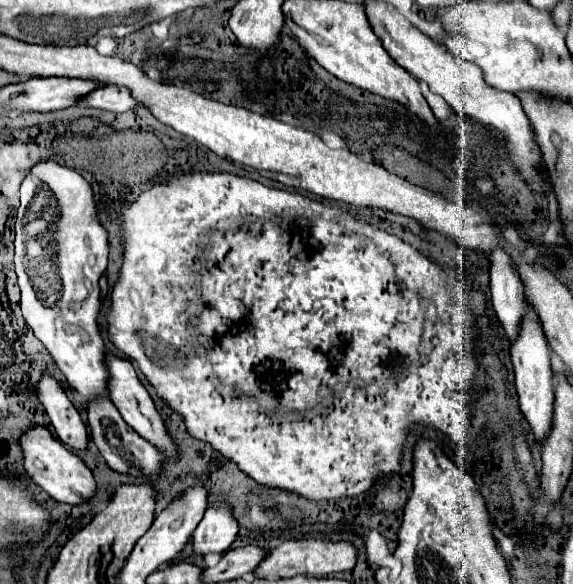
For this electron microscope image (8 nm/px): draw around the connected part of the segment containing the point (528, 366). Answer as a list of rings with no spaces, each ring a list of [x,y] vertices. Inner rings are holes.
[[[528,307],[528,313],[524,317],[520,335],[518,335],[516,343],[512,345],[510,353],[512,353],[514,385],[516,385],[516,393],[518,393],[520,413],[528,421],[532,433],[534,433],[534,439],[538,443],[542,443],[544,437],[552,429],[552,413],[554,413],[554,385],[552,385],[552,379],[554,379],[554,375],[552,375],[552,367],[550,367],[550,351],[548,351],[548,343],[544,339],[544,331],[538,323],[538,317],[532,313],[530,307]]]

